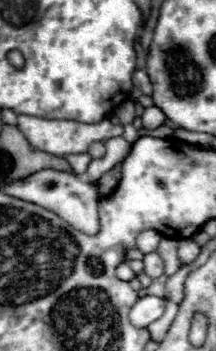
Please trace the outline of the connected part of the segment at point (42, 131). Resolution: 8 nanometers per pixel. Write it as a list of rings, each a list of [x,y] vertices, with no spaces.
[[[18,116],[18,128],[20,132],[28,138],[28,142],[32,146],[36,146],[36,150],[44,150],[48,154],[56,154],[60,158],[66,158],[70,154],[82,154],[90,148],[92,142],[106,142],[114,136],[122,136],[122,126],[112,124],[108,118],[104,118],[98,124],[82,124],[82,122],[74,122],[74,120],[46,120],[46,118],[38,118],[38,116]]]

